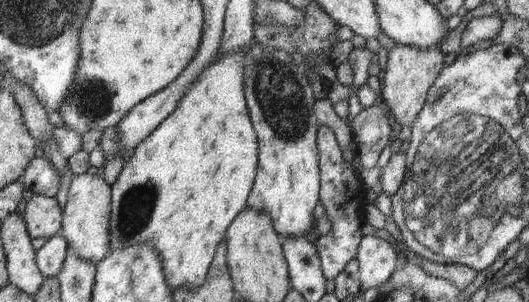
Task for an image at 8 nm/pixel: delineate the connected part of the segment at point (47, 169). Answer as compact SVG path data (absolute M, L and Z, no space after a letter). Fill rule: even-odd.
M33 157L21 176L24 188L32 194L55 197L61 183L58 170L43 157Z

